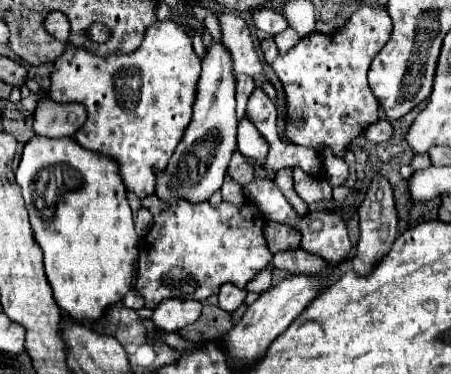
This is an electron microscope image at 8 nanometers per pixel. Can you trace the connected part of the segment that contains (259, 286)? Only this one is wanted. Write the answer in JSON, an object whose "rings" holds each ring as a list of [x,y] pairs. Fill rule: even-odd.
{"rings":[[[269,265],[265,271],[261,271],[245,289],[247,291],[253,291],[253,293],[265,293],[269,287],[271,287],[271,271],[273,271],[273,267]]]}

